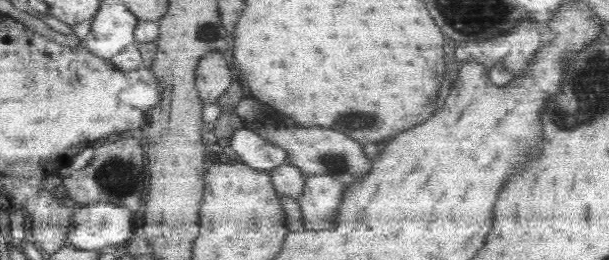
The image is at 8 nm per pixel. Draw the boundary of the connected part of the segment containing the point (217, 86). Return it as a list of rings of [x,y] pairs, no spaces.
[[[209,49],[195,67],[196,87],[203,102],[217,102],[231,85],[232,72],[225,52]]]

